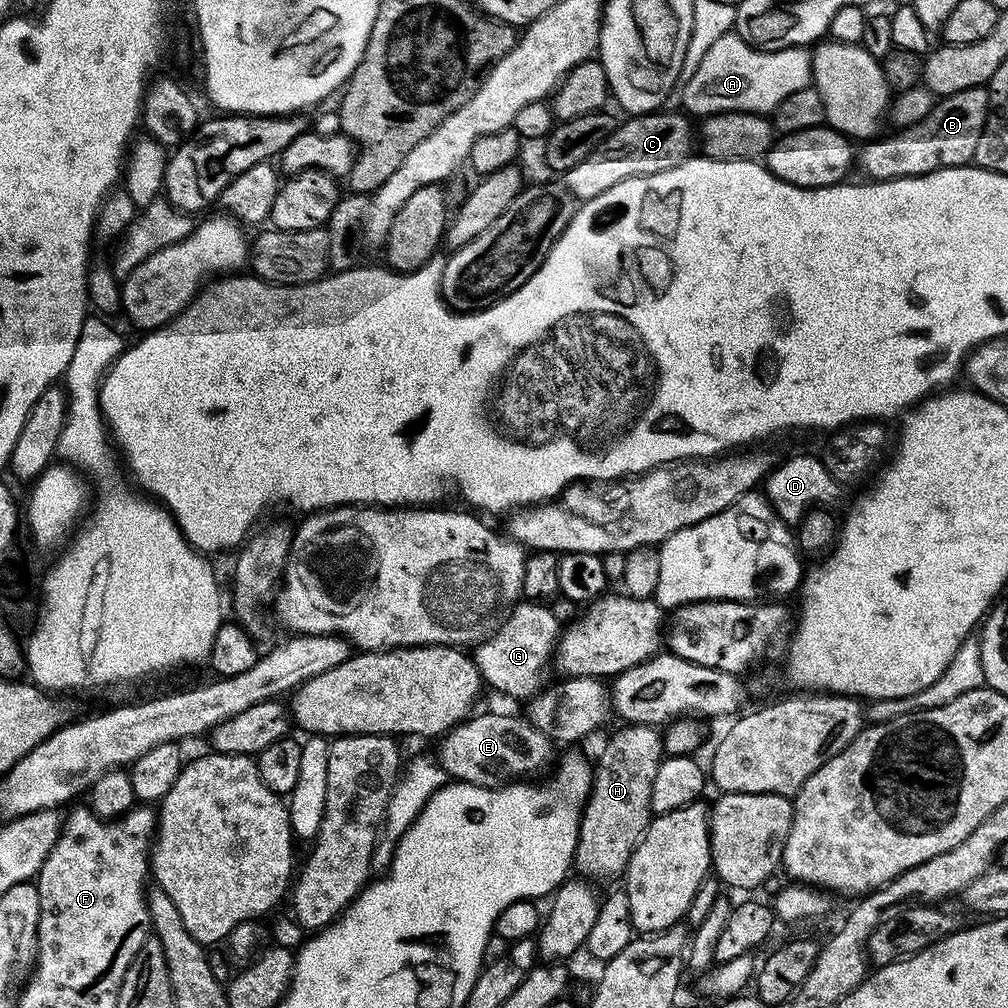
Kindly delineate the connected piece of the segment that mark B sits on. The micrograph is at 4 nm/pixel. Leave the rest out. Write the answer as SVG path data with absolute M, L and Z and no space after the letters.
M984 86L937 99L930 114L926 114L922 122L893 131L893 136L881 135L867 141L861 147L864 148L861 152L859 149L858 168L868 175L865 177L869 181L875 182L925 176L943 168L971 165L974 150L978 150L978 138L982 138L982 130L986 126L987 113L988 89Z

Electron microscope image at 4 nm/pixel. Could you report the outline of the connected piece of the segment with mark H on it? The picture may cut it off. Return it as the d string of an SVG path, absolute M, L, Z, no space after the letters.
M625 723L624 728L620 728L608 741L604 744L604 749L600 752L600 757L594 760L594 771L592 773L592 793L588 796L587 802L584 804L583 812L579 813L578 820L580 820L580 825L575 829L578 834L578 842L576 843L576 858L574 861L574 868L585 881L597 882L596 880L612 880L615 876L623 877L628 870L628 863L630 858L634 854L634 850L640 845L640 840L646 834L648 829L648 823L652 820L654 815L652 807L650 806L650 789L654 786L654 774L658 774L658 766L661 760L664 759L666 753L664 750L664 738L659 727L650 724L630 724Z

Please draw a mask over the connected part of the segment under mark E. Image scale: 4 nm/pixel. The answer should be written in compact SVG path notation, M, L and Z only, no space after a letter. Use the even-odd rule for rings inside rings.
M480 712L455 724L449 732L439 737L440 767L453 781L477 784L483 788L498 788L502 784L532 778L543 768L551 769L557 759L554 741L538 730L523 715L507 716L504 712ZM528 776L528 777L523 777Z

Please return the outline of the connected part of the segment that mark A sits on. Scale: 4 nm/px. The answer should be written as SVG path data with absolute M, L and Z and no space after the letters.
M729 34L710 46L694 76L682 88L682 108L685 113L699 118L714 116L717 112L771 114L782 98L811 84L812 54L807 47L762 52L759 48L751 48L741 36Z

